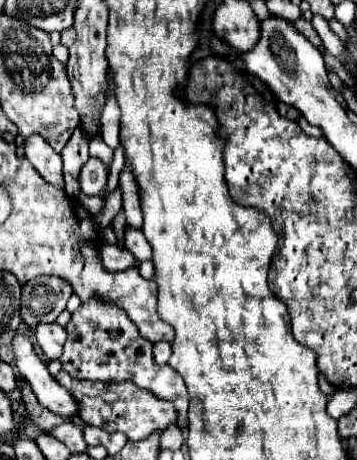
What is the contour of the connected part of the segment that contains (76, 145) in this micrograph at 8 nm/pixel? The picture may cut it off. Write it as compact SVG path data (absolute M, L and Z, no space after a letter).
M79 128L73 132L67 146L61 150L63 156L63 176L65 176L65 192L71 198L79 196L79 172L89 160L89 142L83 140L83 132Z

